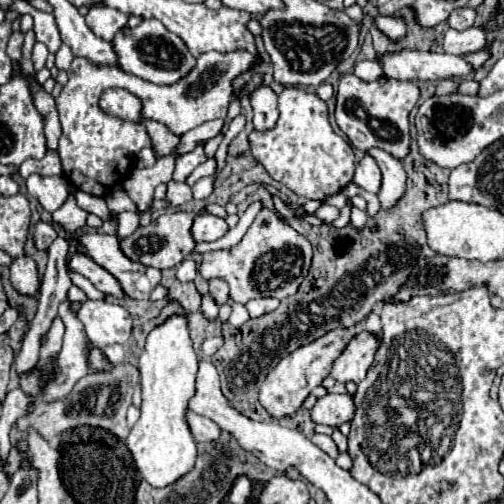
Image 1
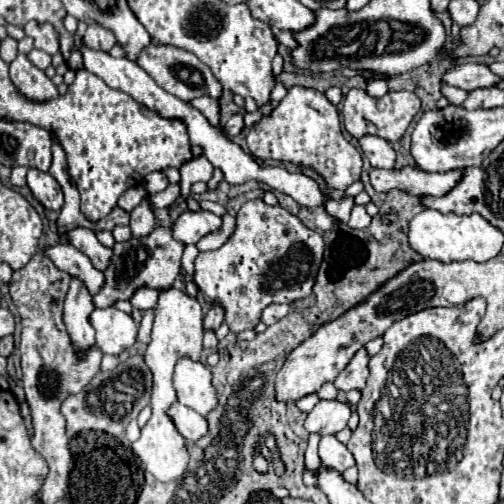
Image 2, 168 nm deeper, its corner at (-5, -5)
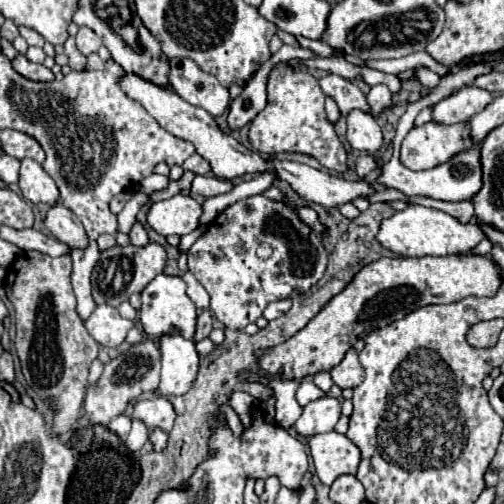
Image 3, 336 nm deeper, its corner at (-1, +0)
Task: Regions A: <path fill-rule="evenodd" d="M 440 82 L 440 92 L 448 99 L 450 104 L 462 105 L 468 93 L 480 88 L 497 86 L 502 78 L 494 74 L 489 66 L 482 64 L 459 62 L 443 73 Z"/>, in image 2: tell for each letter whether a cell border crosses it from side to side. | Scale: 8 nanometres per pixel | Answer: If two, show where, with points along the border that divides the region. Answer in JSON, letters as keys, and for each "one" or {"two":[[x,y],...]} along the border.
{"A":{"two":[[442,82],[444,81],[469,92]]}}

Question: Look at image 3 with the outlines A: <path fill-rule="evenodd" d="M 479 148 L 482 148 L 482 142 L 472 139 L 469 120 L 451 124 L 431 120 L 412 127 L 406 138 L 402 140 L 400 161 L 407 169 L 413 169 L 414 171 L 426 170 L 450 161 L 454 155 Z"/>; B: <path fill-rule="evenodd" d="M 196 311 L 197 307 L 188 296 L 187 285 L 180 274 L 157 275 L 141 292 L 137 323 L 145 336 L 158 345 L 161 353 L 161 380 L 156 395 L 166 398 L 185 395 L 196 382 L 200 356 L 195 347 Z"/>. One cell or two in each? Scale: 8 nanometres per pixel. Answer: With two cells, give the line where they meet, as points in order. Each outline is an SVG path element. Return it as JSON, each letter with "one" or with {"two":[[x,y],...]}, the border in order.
{"A":"one","B":{"two":[[194,342],[181,334],[173,332],[163,336],[158,344]]}}

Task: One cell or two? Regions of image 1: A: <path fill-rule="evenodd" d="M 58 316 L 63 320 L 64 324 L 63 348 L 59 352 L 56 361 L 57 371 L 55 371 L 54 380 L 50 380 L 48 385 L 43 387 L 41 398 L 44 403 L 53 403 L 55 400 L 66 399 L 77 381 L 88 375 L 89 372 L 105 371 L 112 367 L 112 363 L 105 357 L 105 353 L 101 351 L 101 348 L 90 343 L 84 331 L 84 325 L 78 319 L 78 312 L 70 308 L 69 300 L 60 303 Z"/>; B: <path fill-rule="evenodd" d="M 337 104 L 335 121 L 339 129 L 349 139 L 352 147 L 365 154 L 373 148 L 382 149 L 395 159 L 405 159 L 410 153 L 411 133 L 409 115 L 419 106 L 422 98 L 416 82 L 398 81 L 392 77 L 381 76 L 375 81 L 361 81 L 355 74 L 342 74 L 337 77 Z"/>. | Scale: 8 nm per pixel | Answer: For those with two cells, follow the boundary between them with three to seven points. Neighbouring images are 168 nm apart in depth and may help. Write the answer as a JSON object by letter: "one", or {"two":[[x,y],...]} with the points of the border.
{"A":{"two":[[90,343],[88,346],[90,371]]},"B":"one"}

